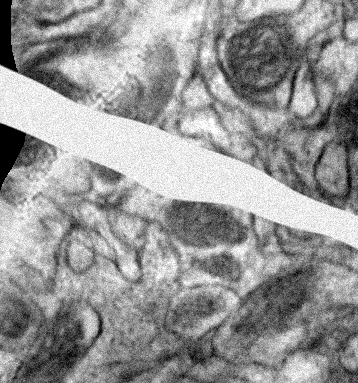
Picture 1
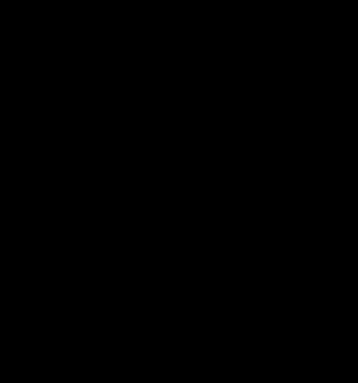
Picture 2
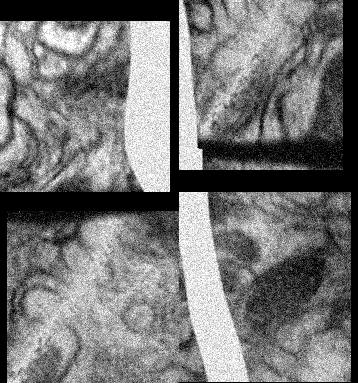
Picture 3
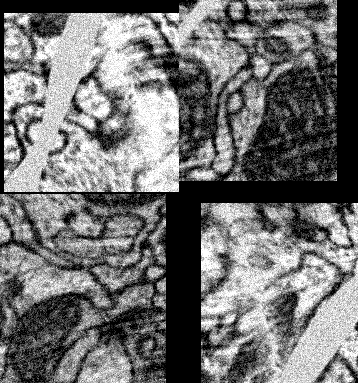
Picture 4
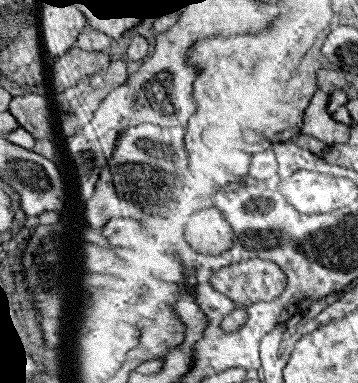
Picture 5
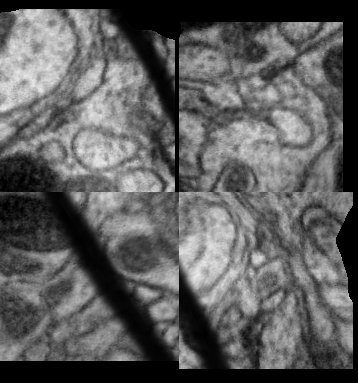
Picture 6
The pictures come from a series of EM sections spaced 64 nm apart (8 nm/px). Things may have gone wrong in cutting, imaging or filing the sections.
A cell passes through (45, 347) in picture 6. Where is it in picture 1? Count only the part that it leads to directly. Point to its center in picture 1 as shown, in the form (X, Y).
(208, 369)

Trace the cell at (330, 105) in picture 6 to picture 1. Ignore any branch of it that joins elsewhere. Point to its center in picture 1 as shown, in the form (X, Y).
(217, 250)

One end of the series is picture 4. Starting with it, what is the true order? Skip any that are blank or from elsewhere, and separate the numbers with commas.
4, 3, 1, 5, 6

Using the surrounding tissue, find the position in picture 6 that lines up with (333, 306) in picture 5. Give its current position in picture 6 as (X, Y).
(28, 120)

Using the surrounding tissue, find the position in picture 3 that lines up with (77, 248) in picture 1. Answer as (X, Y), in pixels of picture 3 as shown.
(35, 295)

